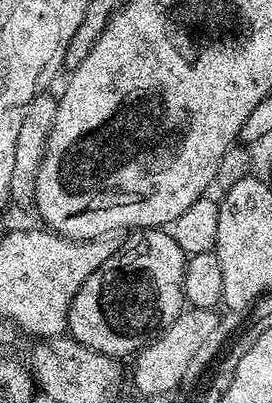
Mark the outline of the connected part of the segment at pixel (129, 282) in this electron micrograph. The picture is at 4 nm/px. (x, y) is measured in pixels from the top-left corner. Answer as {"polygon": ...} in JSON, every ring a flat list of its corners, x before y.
{"polygon":[[131,230,124,245,72,297,66,322,69,338,101,355,130,357,141,351,147,340,184,309,182,286,187,258,169,230]]}

